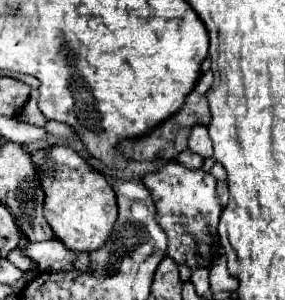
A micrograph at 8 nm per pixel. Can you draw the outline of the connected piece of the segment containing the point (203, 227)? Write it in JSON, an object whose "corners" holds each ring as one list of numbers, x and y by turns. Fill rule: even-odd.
{"corners":[[166,162,166,166,154,174,144,176,144,184,150,190,158,208,158,224,170,238,168,256,178,264,210,266,216,242,216,226,220,218,220,204,216,198,216,178,202,168,186,168,180,162]]}

